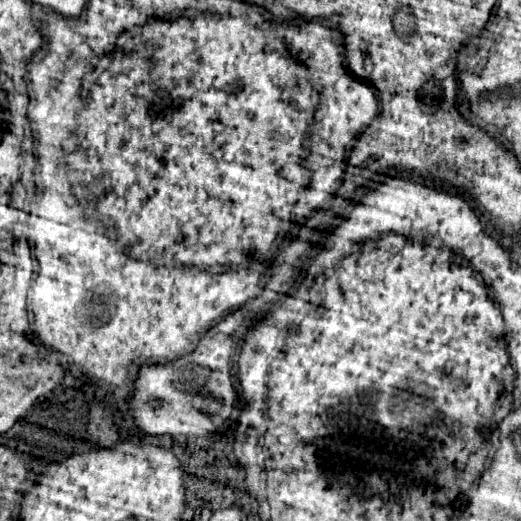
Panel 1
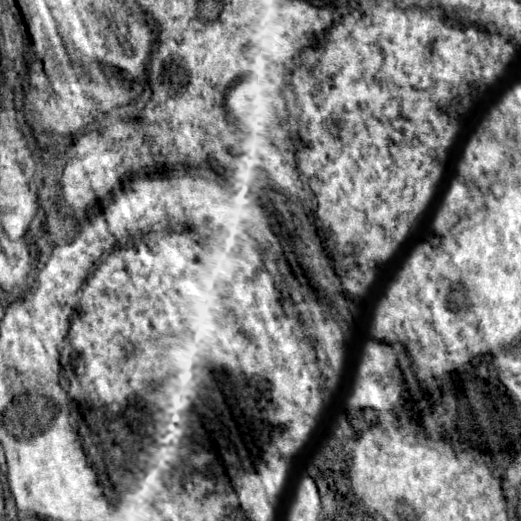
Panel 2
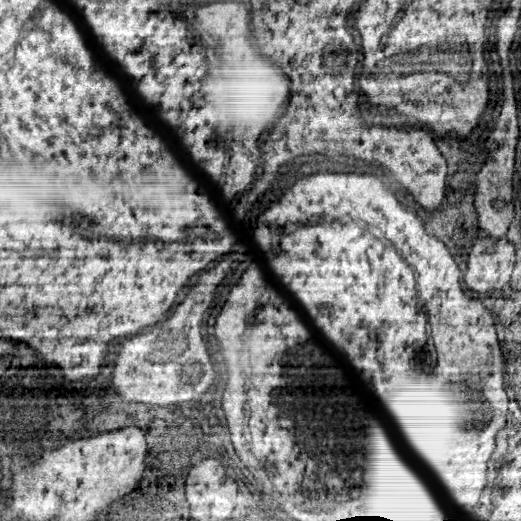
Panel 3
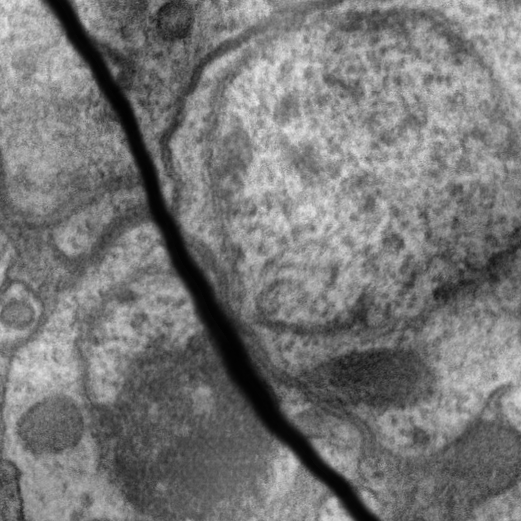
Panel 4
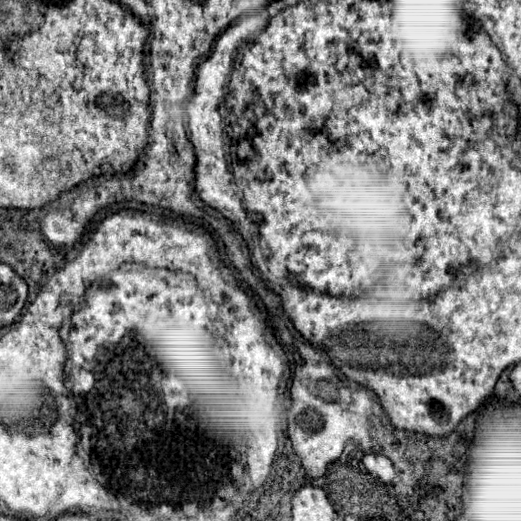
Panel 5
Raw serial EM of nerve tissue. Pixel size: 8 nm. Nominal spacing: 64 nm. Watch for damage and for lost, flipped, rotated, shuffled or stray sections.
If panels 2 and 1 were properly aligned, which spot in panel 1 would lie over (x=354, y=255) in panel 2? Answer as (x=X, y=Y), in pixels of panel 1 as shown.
(x=252, y=261)

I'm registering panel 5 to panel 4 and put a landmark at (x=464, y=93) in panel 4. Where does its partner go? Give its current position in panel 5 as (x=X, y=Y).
(x=473, y=72)

